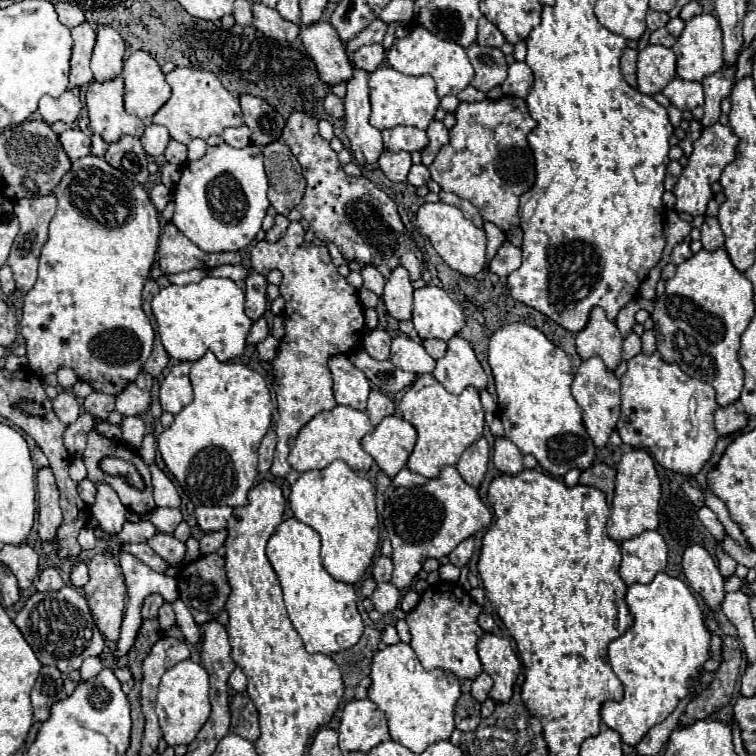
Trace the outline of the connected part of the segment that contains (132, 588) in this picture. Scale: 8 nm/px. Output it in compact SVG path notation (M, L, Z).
M125 551L119 553L119 563L121 563L121 571L123 571L127 593L129 593L125 619L121 625L121 637L117 641L117 651L115 651L117 657L123 657L131 649L135 635L139 631L141 607L143 607L145 597L151 593L159 593L163 597L169 597L169 601L173 603L177 599L177 581L175 577L153 571L135 555L125 553Z

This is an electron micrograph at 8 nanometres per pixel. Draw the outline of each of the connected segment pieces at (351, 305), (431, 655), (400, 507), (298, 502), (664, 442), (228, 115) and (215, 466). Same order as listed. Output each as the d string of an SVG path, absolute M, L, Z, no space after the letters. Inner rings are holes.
M289 231L277 243L259 241L251 251L251 267L262 275L268 275L273 269L283 273L279 285L281 297L285 299L283 323L285 337L279 343L277 357L273 365L273 389L277 395L279 423L277 431L277 449L271 465L271 473L285 477L291 467L287 455L299 429L311 421L317 413L337 407L333 399L333 381L329 371L329 359L335 355L351 355L361 345L365 317L359 303L357 289L347 283L345 277L337 273L337 267L331 261L331 255L325 245L295 245L289 239Z
M439 581L435 585L431 585L421 595L421 601L417 603L417 607L411 613L407 613L407 623L409 623L409 631L411 631L411 647L413 647L415 655L419 657L421 665L427 671L447 669L447 671L455 673L459 679L475 679L483 671L479 655L477 655L477 643L483 637L483 629L477 625L477 617L481 615L481 611L483 611L481 605L477 605L459 583Z
M443 467L439 477L427 481L423 487L391 489L383 511L383 523L393 545L395 571L391 583L403 589L413 581L427 559L449 555L461 541L485 529L491 523L491 511L481 503L477 489L467 485L455 467Z
M333 461L325 469L301 473L291 487L289 507L295 519L321 535L321 561L329 575L343 583L359 581L373 563L379 543L375 487L369 479L359 477L345 461Z
M639 353L627 363L627 373L621 379L621 417L617 431L623 443L635 449L649 449L663 467L695 477L711 459L719 439L713 427L715 409L715 389L709 383L691 379L679 365L667 365L659 353Z
M175 67L165 79L171 85L173 93L171 93L169 101L153 115L151 121L155 125L167 127L171 139L187 145L195 137L207 139L211 135L221 135L223 129L227 129L227 127L243 125L239 99L233 97L211 71Z
M205 353L191 365L189 379L193 381L195 399L191 405L183 407L181 413L175 415L171 427L159 435L159 453L195 505L247 505L247 491L253 487L257 477L257 449L263 435L269 431L273 415L273 403L265 379L243 363L221 363L213 353Z

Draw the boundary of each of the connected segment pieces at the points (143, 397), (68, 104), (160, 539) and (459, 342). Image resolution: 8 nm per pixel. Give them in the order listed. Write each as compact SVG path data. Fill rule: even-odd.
M135 385L125 387L119 395L117 395L117 405L115 409L124 416L137 416L143 415L149 409L149 393L137 389Z
M79 89L65 91L61 97L43 97L39 101L39 113L41 119L51 125L55 121L63 121L67 125L73 125L79 119L81 113L81 101L79 101Z
M157 533L153 539L147 541L149 547L171 567L179 565L185 557L185 543L177 541L173 535L169 533Z
M459 335L447 341L447 353L437 359L437 367L433 369L433 377L445 385L449 393L459 395L467 385L475 389L487 387L487 375L479 365L471 345Z

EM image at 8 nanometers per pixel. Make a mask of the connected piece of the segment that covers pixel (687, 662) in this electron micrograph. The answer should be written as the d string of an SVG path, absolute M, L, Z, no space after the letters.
M657 573L647 585L633 583L627 589L625 603L633 623L619 639L609 643L609 663L623 683L625 695L621 701L605 701L601 719L621 735L623 743L637 745L689 693L687 683L691 685L691 679L699 675L703 661L709 657L711 635L689 587L667 573Z

